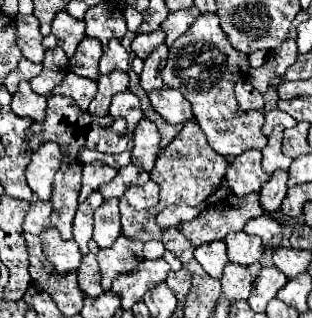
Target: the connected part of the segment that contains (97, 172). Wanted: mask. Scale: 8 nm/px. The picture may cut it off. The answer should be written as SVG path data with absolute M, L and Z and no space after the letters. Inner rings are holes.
M96 160L90 164L84 164L82 168L82 190L80 190L80 202L84 202L88 198L90 192L98 190L100 184L110 182L116 176L116 170L106 166L104 162Z

